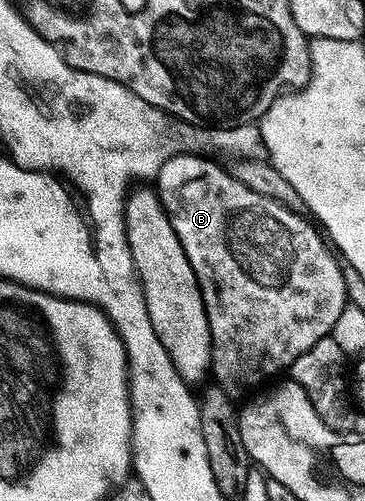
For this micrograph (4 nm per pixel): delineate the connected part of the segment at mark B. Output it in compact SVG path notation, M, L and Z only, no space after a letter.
M180 152L169 160L165 160L165 164L161 164L157 175L157 183L159 182L157 193L169 216L169 224L173 224L173 232L177 232L177 240L181 240L181 248L185 248L185 256L189 256L189 264L193 264L197 284L201 288L201 296L205 300L205 312L211 333L210 373L213 378L215 374L214 381L222 390L229 395L238 396L242 390L247 390L250 386L257 385L258 382L264 381L263 383L266 383L279 376L274 376L274 374L279 374L282 370L284 373L294 364L297 356L301 356L301 352L313 348L313 344L317 344L317 340L330 335L342 310L349 305L345 276L343 275L344 267L341 265L340 259L333 253L332 247L325 241L324 235L306 217L303 219L301 215L294 214L294 209L290 205L283 205L277 199L253 192L252 188L247 188L245 184L241 184L240 181L229 176L229 172L219 162L210 162L209 159L198 158L197 155L198 153L195 152Z

